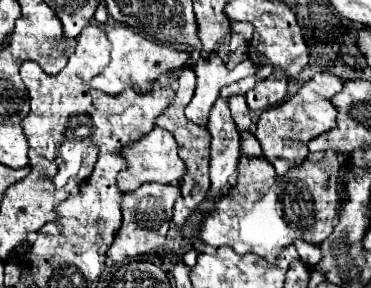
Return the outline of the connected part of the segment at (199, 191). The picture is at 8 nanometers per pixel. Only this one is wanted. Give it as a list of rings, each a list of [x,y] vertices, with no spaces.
[[[186,67],[178,75],[178,90],[176,90],[176,98],[174,102],[168,106],[168,110],[164,114],[160,114],[156,118],[156,126],[172,132],[172,136],[178,142],[178,154],[180,158],[186,162],[188,172],[182,176],[180,180],[180,190],[182,190],[182,200],[176,200],[174,204],[174,224],[180,228],[186,224],[186,220],[190,218],[190,214],[206,200],[206,194],[210,190],[210,180],[208,180],[208,164],[210,164],[210,136],[204,128],[194,126],[192,122],[188,122],[188,118],[184,116],[184,108],[191,101],[196,87],[196,75],[190,67]]]

